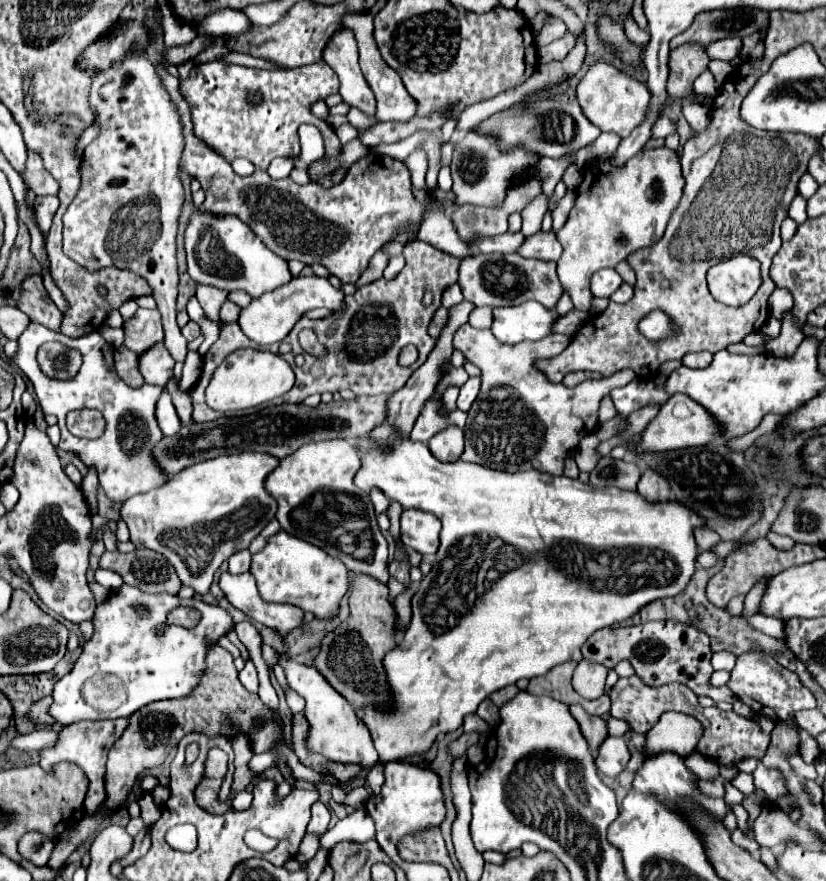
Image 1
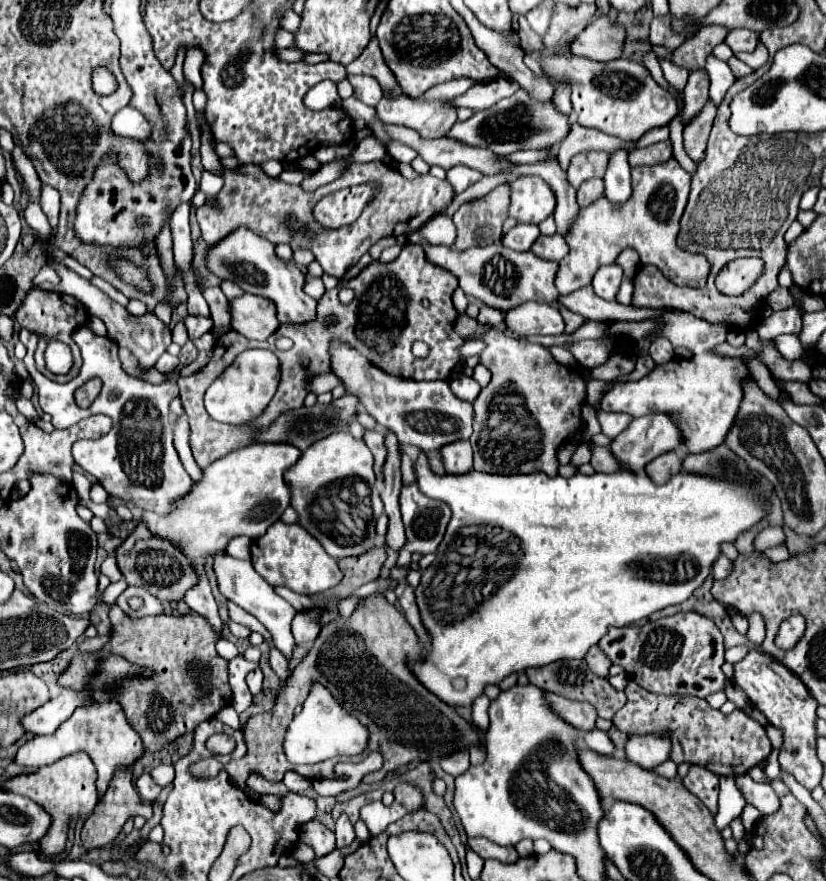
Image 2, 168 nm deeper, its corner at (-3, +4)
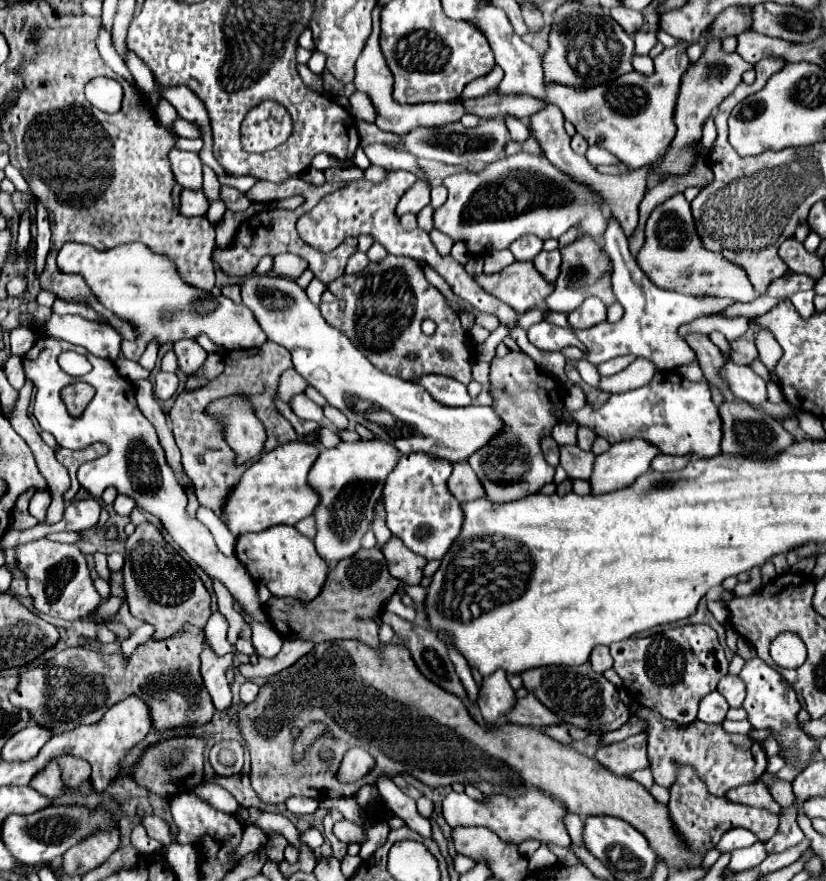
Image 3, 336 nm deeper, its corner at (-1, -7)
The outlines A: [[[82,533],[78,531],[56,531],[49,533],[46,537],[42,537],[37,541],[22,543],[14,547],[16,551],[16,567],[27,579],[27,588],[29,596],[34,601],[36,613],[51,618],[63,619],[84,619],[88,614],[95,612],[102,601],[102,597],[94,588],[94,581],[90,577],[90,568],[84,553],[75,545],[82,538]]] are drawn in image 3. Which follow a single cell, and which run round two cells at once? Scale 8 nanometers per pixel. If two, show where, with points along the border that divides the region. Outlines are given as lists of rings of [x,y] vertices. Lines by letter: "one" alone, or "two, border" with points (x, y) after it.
A: two, border (45, 537), (58, 542), (74, 544)

